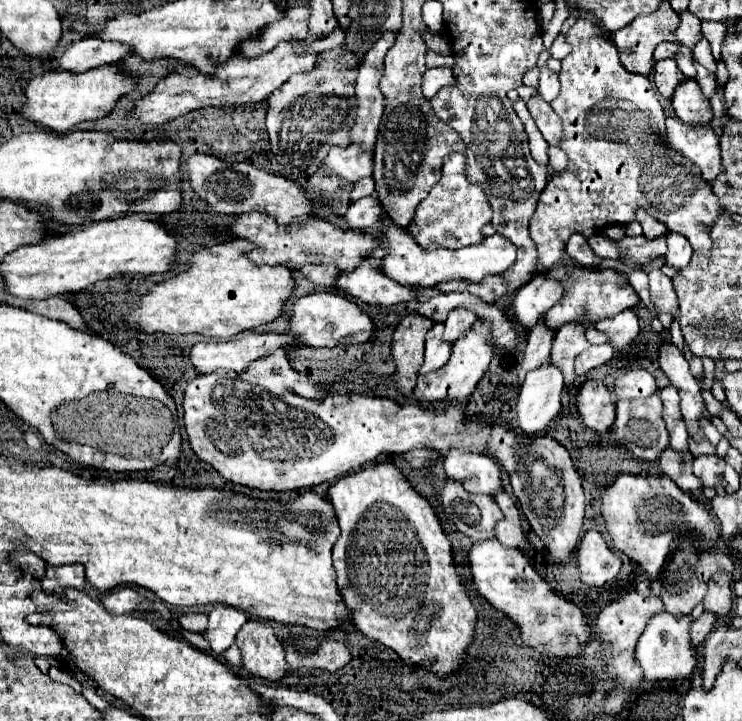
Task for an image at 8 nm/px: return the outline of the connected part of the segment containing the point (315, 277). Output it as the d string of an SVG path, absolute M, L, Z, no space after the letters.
M305 264L305 266L301 266L301 274L305 278L309 278L309 282L313 282L313 284L329 288L329 286L333 286L335 276L339 274L339 270L333 264L321 264L321 266L317 266L317 264Z

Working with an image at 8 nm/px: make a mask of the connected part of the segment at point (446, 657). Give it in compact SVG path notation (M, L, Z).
M375 464L371 468L365 468L361 472L353 472L349 476L343 476L341 480L337 480L331 488L329 488L329 500L335 508L335 514L337 514L337 522L339 522L339 528L343 530L339 540L335 542L335 568L337 568L337 588L343 596L343 602L345 606L349 608L351 612L351 622L353 626L357 626L357 630L361 630L367 638L373 638L373 640L379 640L381 644L385 644L387 648L395 650L401 660L405 662L413 662L413 664L421 664L425 668L429 668L431 672L435 672L437 676L445 678L449 676L451 672L455 672L459 668L459 664L463 662L463 656L465 656L465 650L467 646L471 644L473 640L473 628L475 628L475 622L477 622L477 614L475 614L475 608L469 600L469 596L465 594L465 588L461 584L461 578L457 576L455 572L455 566L453 566L453 556L451 556L451 542L447 540L447 536L443 534L443 528L431 508L431 504L419 496L407 482L407 478L401 474L401 470L397 470L393 464Z

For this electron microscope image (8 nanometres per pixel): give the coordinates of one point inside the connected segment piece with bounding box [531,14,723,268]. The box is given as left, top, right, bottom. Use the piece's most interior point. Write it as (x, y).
(613, 126)

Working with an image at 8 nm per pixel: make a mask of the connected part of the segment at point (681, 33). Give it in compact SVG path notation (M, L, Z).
M681 12L679 14L679 28L675 30L673 38L689 48L693 48L697 44L697 40L701 38L701 32L699 32L699 20L691 14L691 12Z

